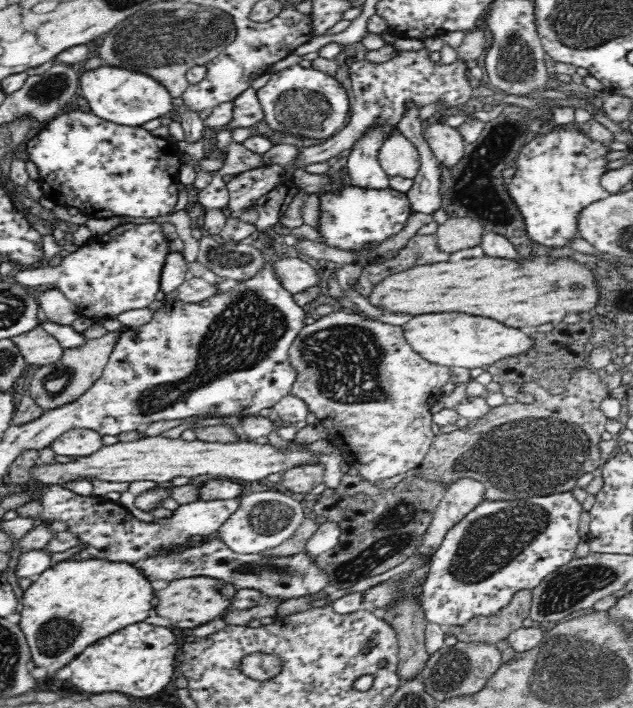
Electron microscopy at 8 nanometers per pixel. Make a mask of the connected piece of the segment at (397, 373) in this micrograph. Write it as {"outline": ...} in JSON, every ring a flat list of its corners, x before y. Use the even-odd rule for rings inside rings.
{"outline":[[332,311,326,316,316,317,312,324,305,324,293,340,289,352,288,363,296,373,296,380,290,389,289,394,296,396,304,402,309,412,312,412,317,418,317,423,321,424,327,434,328,442,331,442,336,450,340,450,343,456,351,462,351,466,357,468,359,475,375,484,376,481,410,473,412,468,418,466,424,455,428,452,429,446,435,437,432,433,433,414,430,413,432,405,442,396,442,386,450,381,451,369,439,364,428,363,424,361,418,353,412,351,412,347,406,343,401,326,393,326,380,321,368,321,362,319,355,313]]}

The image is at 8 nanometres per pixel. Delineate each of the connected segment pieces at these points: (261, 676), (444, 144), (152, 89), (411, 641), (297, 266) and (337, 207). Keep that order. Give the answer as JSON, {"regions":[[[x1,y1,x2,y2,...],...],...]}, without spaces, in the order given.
{"regions":[[[256,651,245,654,239,659,238,672,252,680,266,682,280,675,282,668,284,659,280,655,268,651]],[[435,123,431,127,426,127,422,135,443,166,450,170,458,166,458,162,464,156,466,142,456,128,446,123]],[[102,64,96,69,81,71,79,85,82,96,88,101,92,112,101,119,116,124,139,127,148,120,175,115,177,111,172,104,173,96,159,80,132,69,124,70,124,68]],[[414,593,398,597,388,606,376,607,376,616,396,631,399,644,398,675,400,680,411,679,429,659,425,649,425,619,421,599]],[[298,256,280,258,272,264,271,269,276,274,276,280,280,281,282,288,292,295,312,286,323,285,321,272,305,268]],[[356,185,328,188,318,193,320,218,316,224,318,244,358,255,378,249,396,237,407,224,413,211,406,194,392,188,371,189]]]}

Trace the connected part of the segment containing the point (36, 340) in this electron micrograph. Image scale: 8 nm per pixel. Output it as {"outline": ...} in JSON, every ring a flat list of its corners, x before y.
{"outline":[[40,326,9,339,16,345,28,365,52,364,64,354,58,341]]}

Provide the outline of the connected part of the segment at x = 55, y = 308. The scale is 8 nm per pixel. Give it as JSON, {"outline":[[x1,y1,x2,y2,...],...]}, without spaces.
{"outline":[[56,288,42,290,38,294,38,304,41,316,61,325,70,325,80,317,77,307]]}

